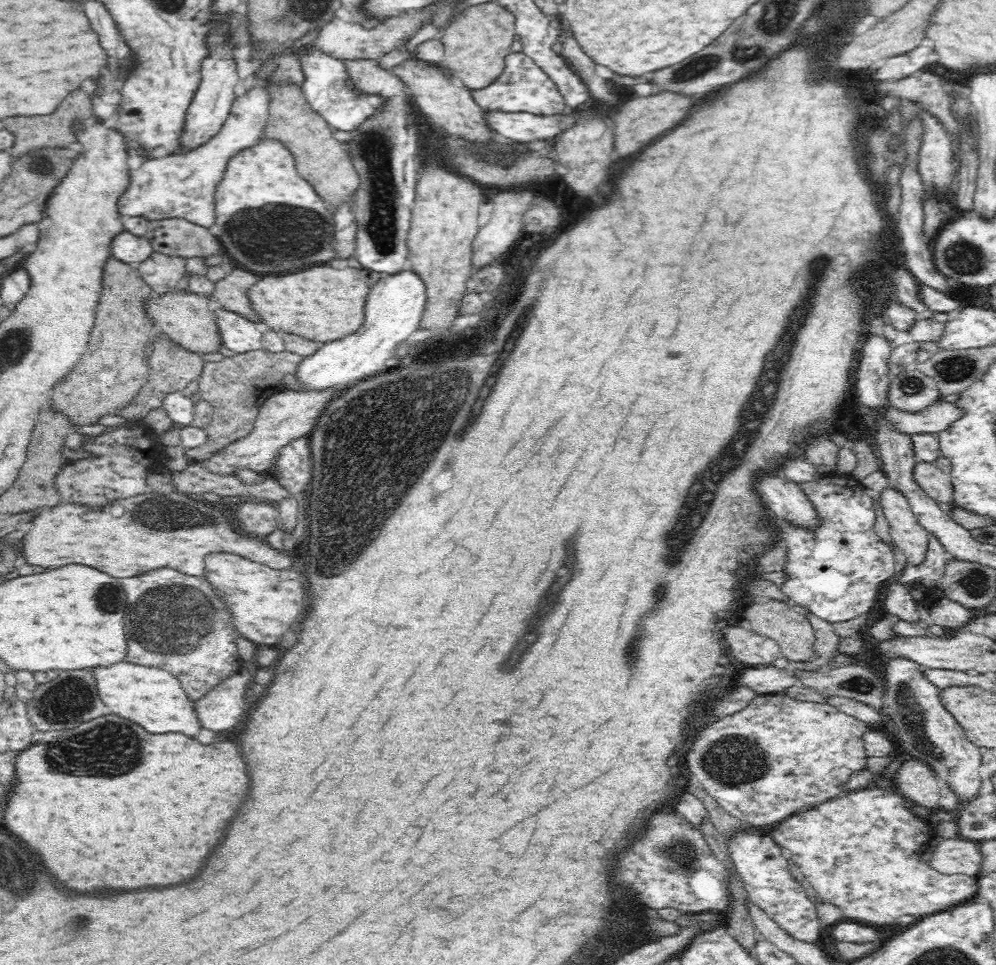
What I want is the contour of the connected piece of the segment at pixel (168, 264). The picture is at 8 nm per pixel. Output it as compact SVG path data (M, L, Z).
M154 251L138 266L137 271L152 295L158 296L176 291L178 281L185 276L186 260L182 256L169 256Z

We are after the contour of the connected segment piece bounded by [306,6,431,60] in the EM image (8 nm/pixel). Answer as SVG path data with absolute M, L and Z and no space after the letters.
M424 7L415 12L409 12L406 16L386 17L384 22L378 23L376 26L364 27L356 23L345 22L340 18L334 16L332 20L324 23L319 27L316 38L310 42L308 47L318 47L326 53L330 53L333 57L344 60L346 57L350 59L361 59L368 57L368 59L379 59L383 54L396 50L402 42L407 42L422 28L424 24L429 23L431 16L431 7Z

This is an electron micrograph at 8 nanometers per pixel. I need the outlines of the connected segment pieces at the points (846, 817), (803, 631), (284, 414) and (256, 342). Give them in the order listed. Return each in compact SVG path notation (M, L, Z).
M873 788L857 791L846 792L842 796L837 796L835 799L820 804L816 809L808 811L800 811L796 815L790 816L787 820L779 822L778 826L771 832L771 837L774 842L782 848L786 848L790 852L790 860L798 864L800 872L804 874L805 879L810 882L812 890L816 892L816 900L820 903L826 903L830 906L839 908L841 916L844 920L852 920L864 925L877 925L877 924L893 924L900 916L920 916L925 917L937 912L946 911L952 907L958 906L968 900L976 899L977 894L977 877L971 877L965 874L944 874L930 866L929 862L924 862L920 858L920 854L926 850L928 841L935 834L935 825L927 819L920 819L910 812L909 808L904 806L906 798L892 790L885 790L882 788Z
M770 599L765 603L752 603L744 609L745 624L760 636L775 640L782 654L792 662L810 662L816 658L814 651L815 633L809 623L794 605Z
M278 388L276 392L263 399L251 431L245 437L228 444L214 454L206 462L206 467L217 474L235 475L236 467L246 467L269 475L282 447L297 438L308 437L310 424L314 424L325 407L326 400L332 398L332 394L328 394L328 390L330 389L326 391L292 391Z
M218 309L215 315L223 346L236 353L261 348L262 334L256 329L255 321L226 309Z

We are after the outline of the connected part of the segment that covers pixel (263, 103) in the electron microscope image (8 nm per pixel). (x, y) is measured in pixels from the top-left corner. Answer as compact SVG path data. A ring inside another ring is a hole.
M289 50L276 58L277 65L266 80L256 82L250 90L246 90L242 96L235 96L230 112L222 125L222 128L206 144L186 152L186 154L168 154L167 157L147 159L138 169L130 172L130 187L123 193L118 202L121 215L128 217L141 217L146 221L163 219L184 219L200 227L212 227L215 222L215 192L217 184L224 178L227 162L232 156L252 146L256 146L260 140L265 139L264 130L268 123L268 108L270 108L270 84L301 84L303 76L299 70L299 62L295 60L295 54Z

